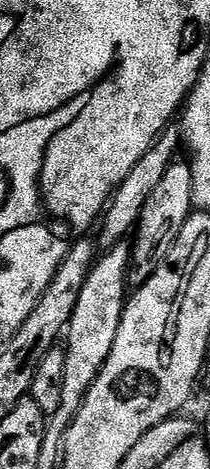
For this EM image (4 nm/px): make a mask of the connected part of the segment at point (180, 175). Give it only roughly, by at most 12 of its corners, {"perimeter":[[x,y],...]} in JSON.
{"perimeter":[[191,162],[172,163],[142,209],[129,288],[160,268],[194,213]]}

